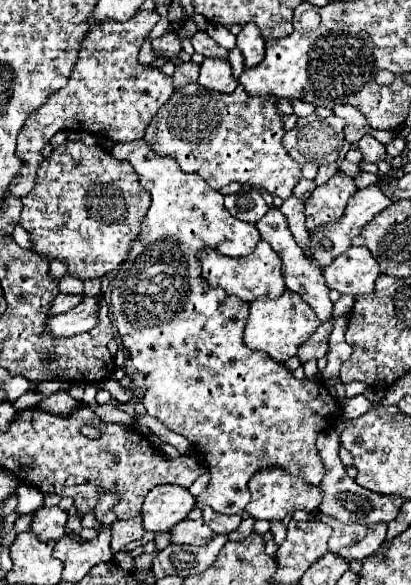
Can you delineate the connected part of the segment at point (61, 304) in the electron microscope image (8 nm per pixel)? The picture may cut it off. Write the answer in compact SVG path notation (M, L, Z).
M58 294L48 310L50 316L56 316L56 314L62 314L62 312L68 312L70 308L74 308L76 304L80 304L82 300L78 296L72 296L72 294Z

